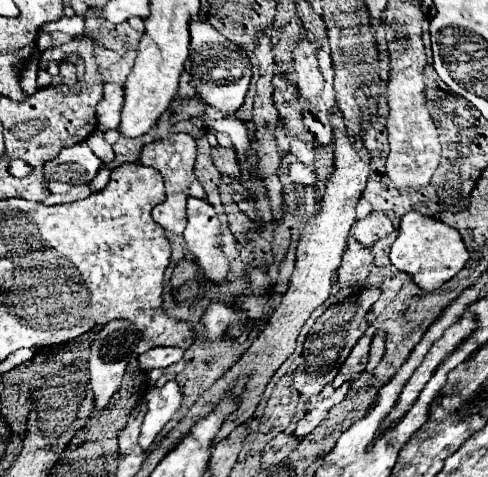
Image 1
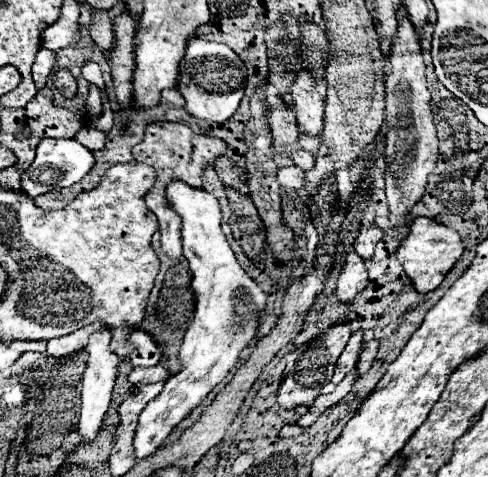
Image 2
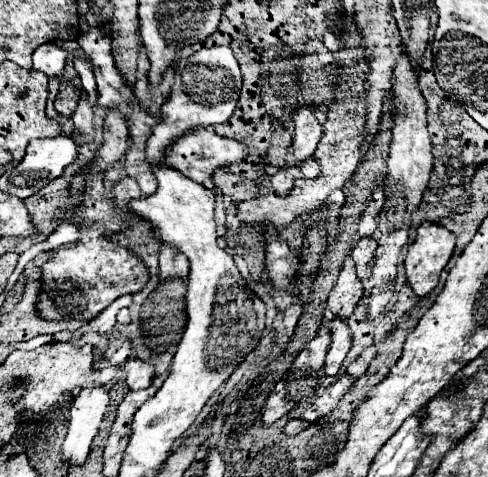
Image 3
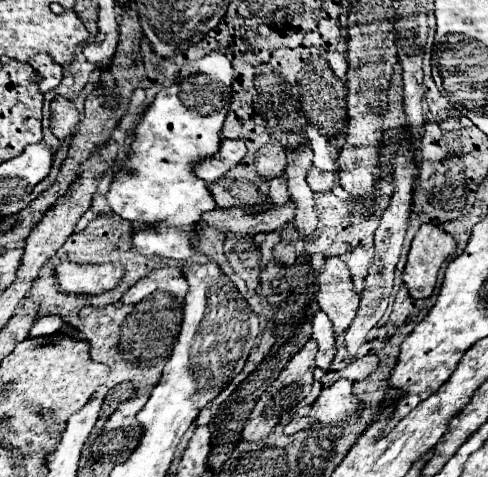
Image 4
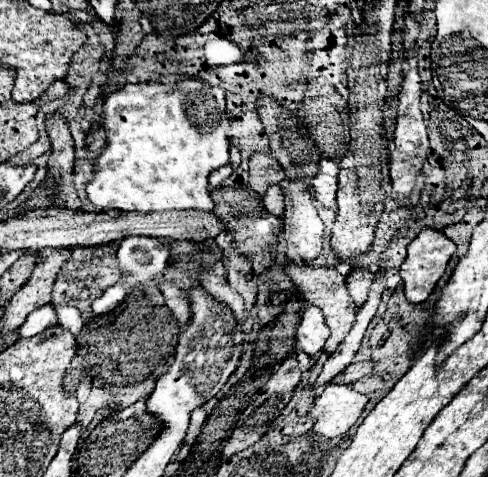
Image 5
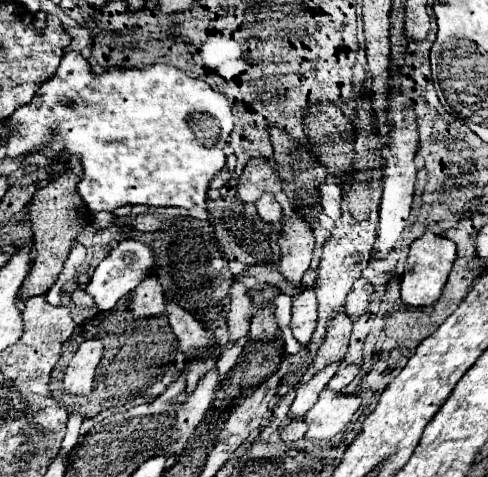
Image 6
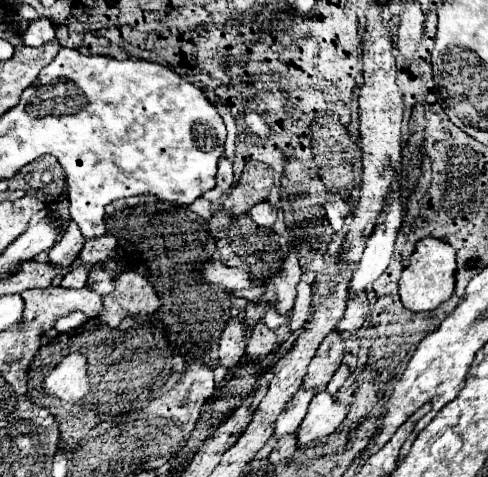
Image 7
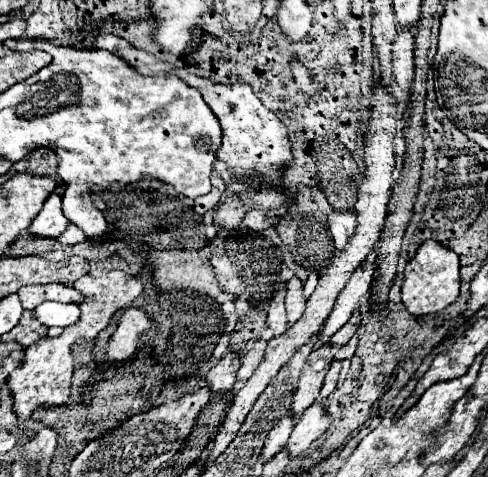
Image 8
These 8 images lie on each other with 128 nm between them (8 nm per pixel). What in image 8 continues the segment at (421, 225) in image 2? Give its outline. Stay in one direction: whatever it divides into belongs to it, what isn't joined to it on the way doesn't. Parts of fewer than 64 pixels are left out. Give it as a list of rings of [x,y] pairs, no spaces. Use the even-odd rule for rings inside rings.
[[[426,240],[420,244],[416,256],[406,264],[402,280],[402,302],[412,316],[436,314],[448,308],[460,292],[460,264],[456,252],[442,246],[436,240]]]

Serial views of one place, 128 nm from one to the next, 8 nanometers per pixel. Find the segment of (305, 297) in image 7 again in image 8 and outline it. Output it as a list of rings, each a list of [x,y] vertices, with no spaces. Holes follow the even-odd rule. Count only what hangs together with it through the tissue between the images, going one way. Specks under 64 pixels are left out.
[[[294,276],[286,282],[286,312],[288,312],[288,324],[294,324],[302,312],[304,312],[304,306],[306,306],[306,300],[304,300],[304,294],[302,294],[302,282]]]

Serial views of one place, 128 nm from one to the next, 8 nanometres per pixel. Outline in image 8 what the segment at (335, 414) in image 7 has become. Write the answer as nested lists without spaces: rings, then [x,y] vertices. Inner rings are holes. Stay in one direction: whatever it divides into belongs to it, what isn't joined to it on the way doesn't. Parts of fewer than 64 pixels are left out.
[[[314,402],[300,418],[300,422],[294,426],[290,440],[286,444],[286,450],[290,454],[290,458],[300,456],[302,452],[308,450],[308,446],[324,434],[324,430],[328,428],[330,418],[326,416],[326,412],[322,410],[322,406],[318,402]]]

